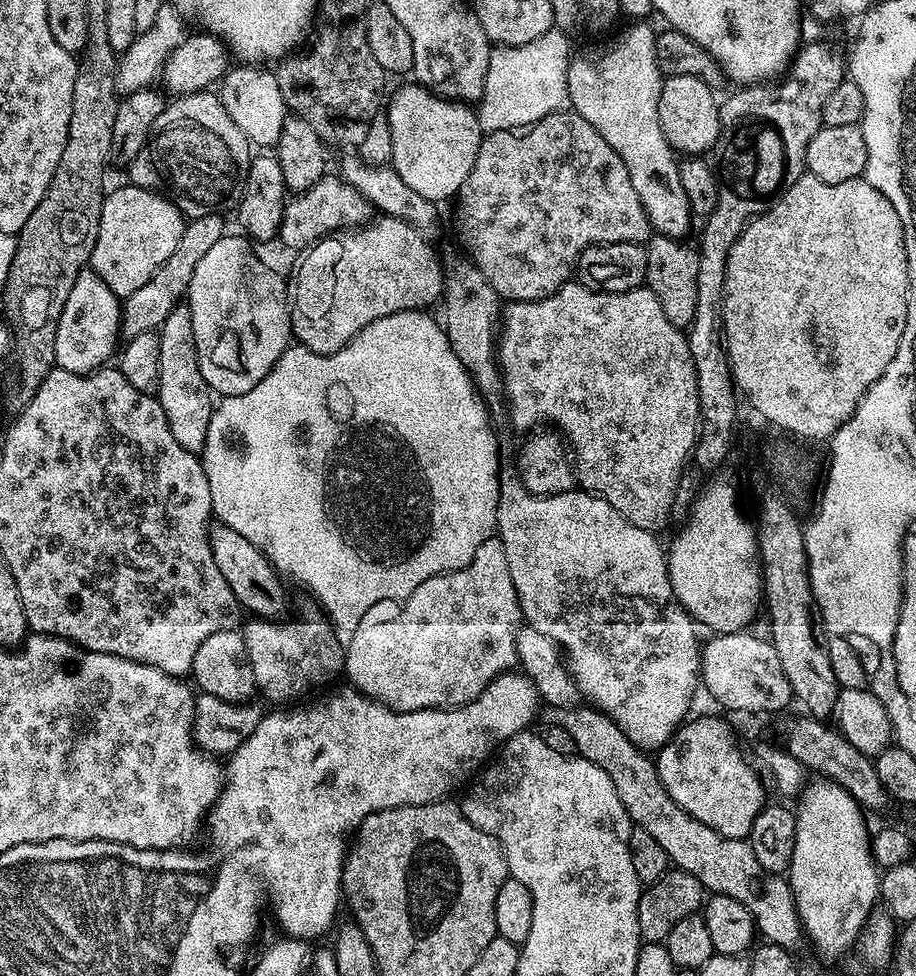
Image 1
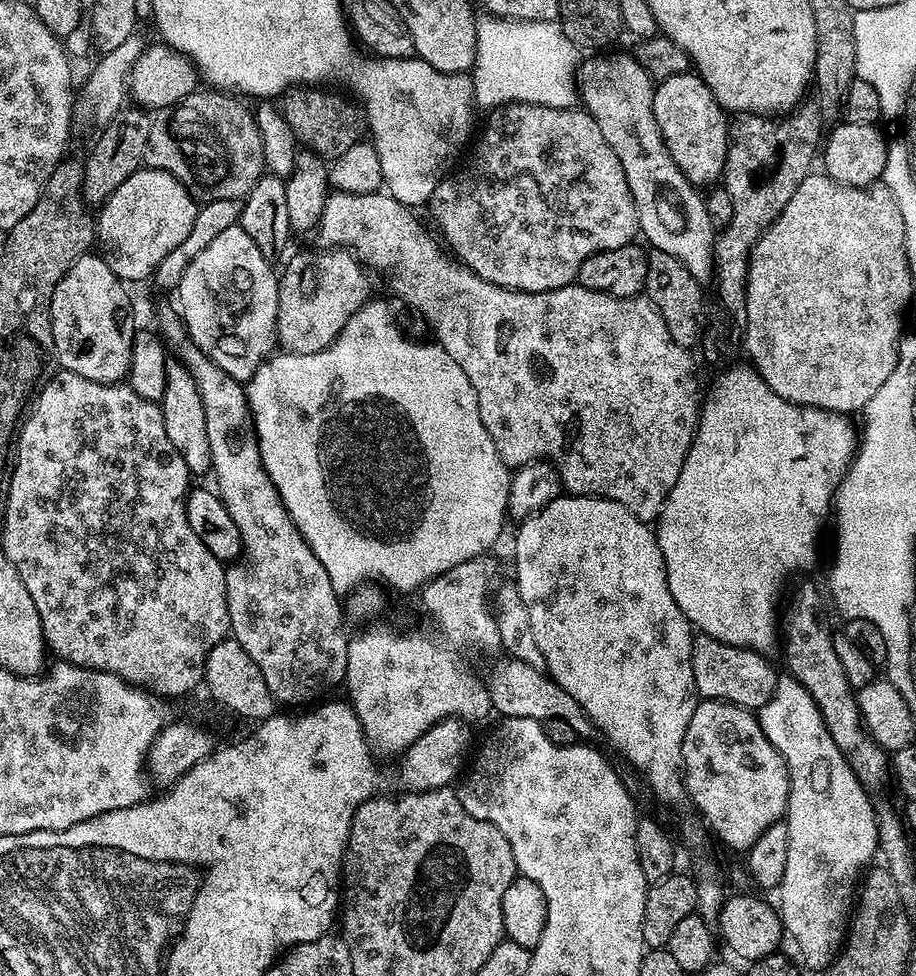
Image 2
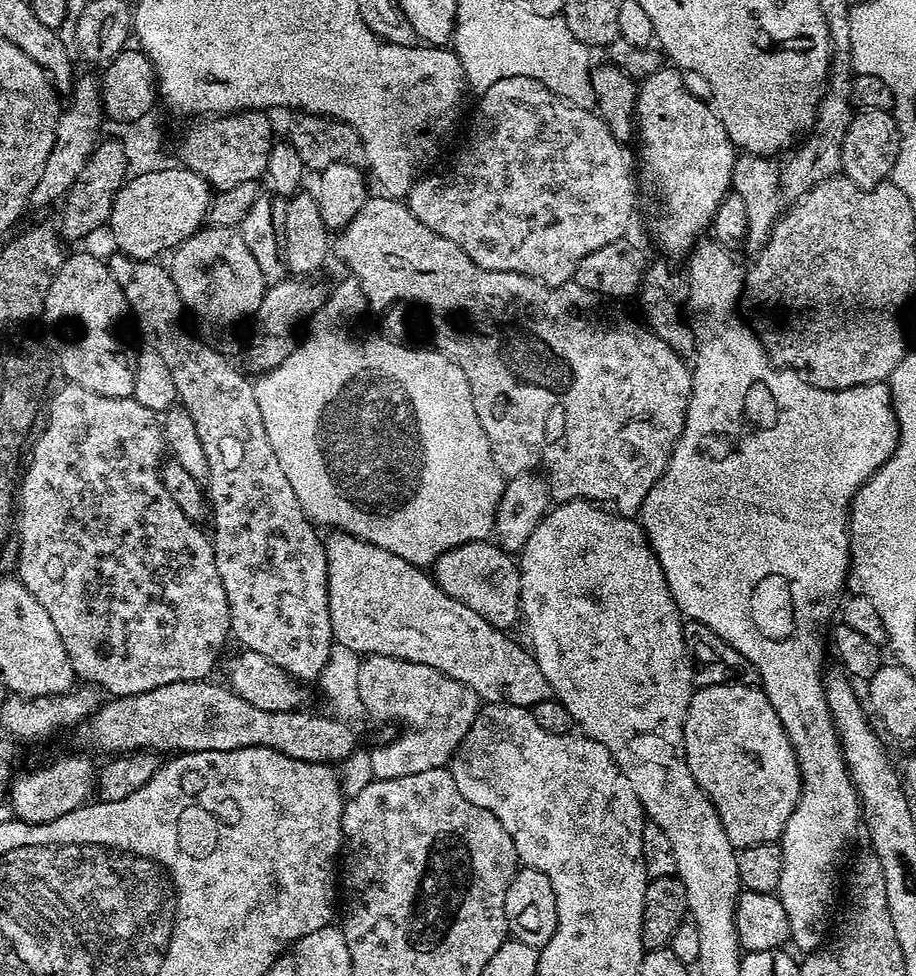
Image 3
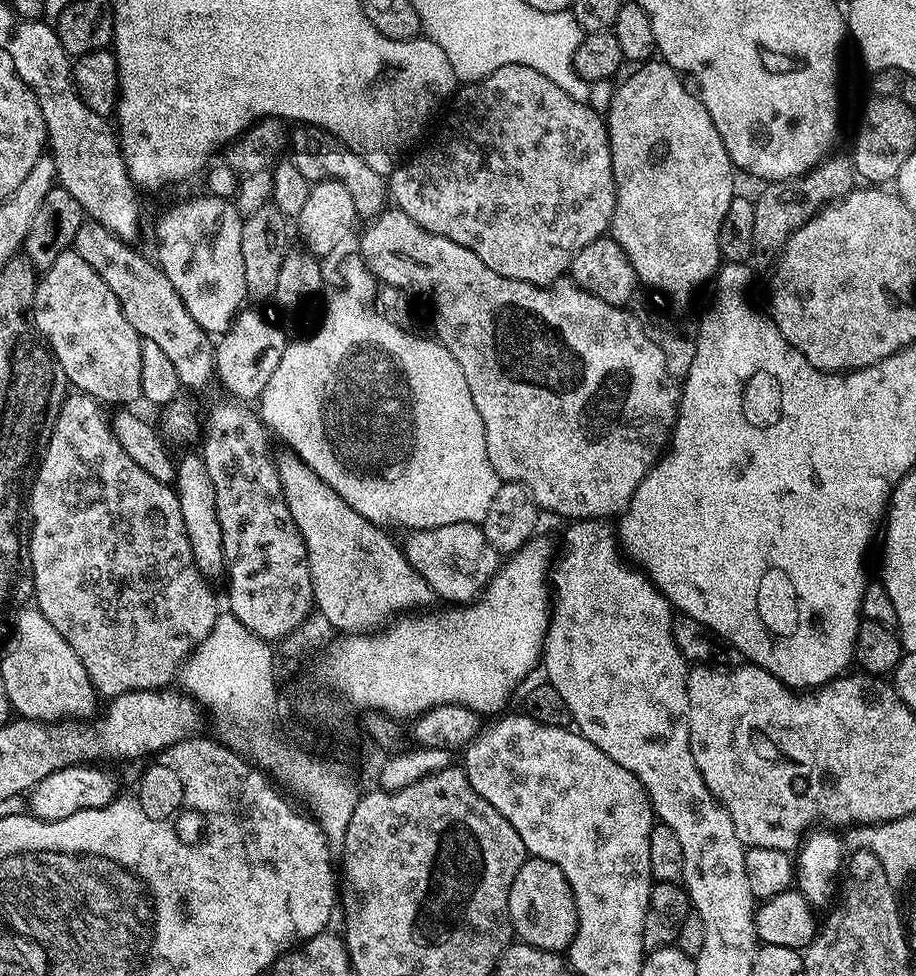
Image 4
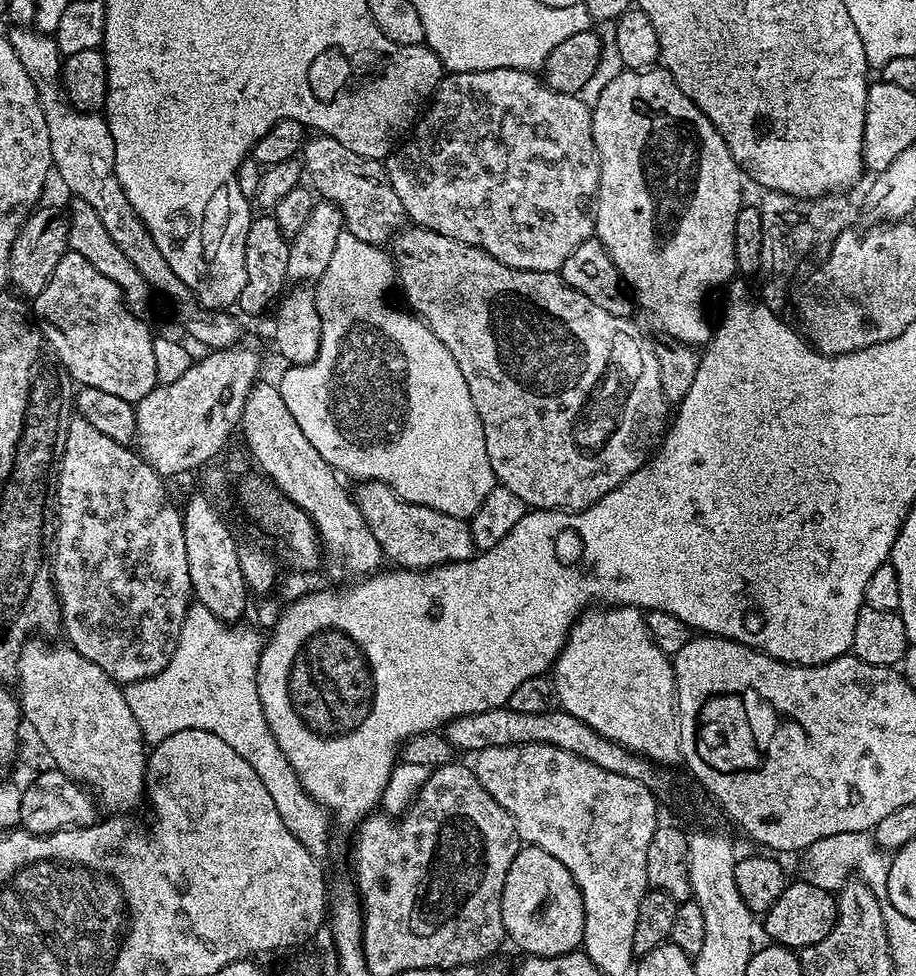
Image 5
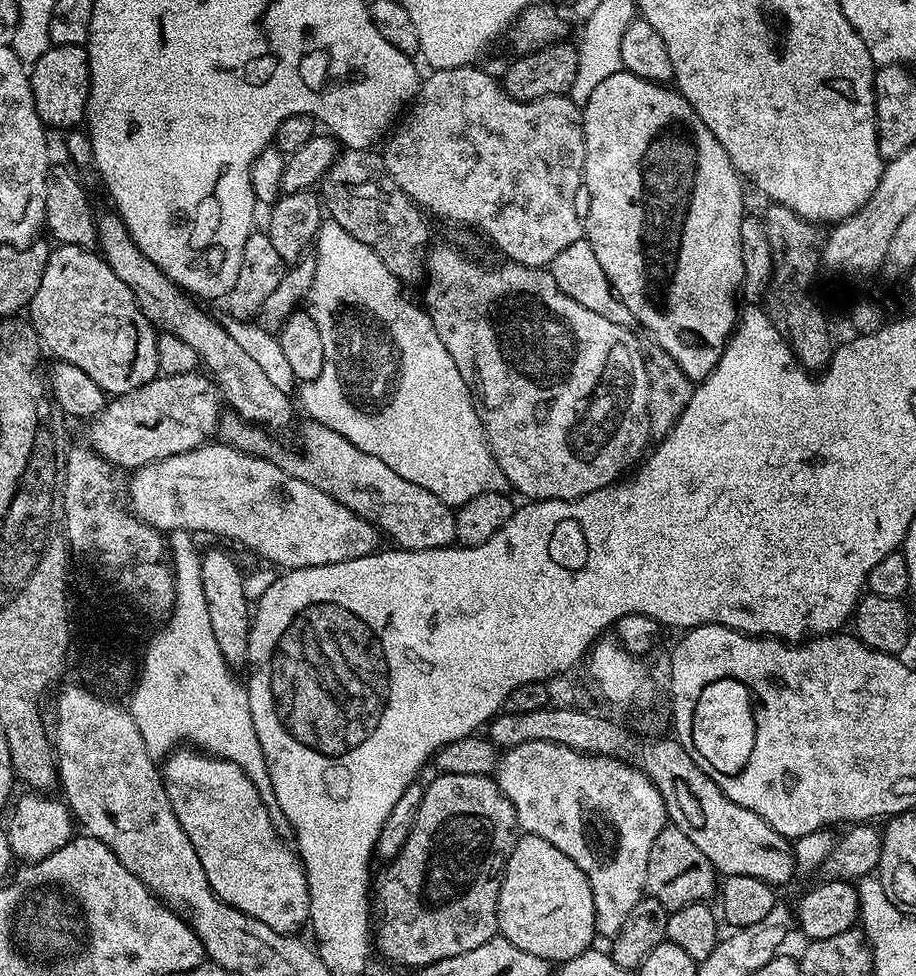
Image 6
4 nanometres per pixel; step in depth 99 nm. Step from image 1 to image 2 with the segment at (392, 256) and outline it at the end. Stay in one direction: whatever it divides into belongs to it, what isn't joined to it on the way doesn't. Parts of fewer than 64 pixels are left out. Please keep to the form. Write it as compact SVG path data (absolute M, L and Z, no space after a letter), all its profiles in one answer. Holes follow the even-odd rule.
M324 246L321 252L300 252L279 273L278 318L276 319L276 339L284 352L314 354L336 343L336 338L346 326L348 320L368 300L368 291L372 284L368 281L369 273L362 267L361 261L347 248Z

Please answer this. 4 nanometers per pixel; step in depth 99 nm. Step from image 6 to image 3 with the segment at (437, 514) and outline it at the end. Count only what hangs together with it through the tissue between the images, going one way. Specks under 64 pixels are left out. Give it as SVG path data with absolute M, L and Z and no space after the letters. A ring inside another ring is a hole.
M491 539L471 540L446 550L435 562L434 579L450 598L470 606L474 614L482 614L495 628L512 630L516 619L521 619L520 565Z

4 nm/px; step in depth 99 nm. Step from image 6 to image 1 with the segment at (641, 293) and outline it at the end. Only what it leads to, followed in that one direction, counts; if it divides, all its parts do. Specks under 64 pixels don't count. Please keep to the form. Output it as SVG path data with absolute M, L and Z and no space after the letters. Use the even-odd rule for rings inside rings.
M693 76L665 79L658 98L658 122L669 146L677 153L688 158L700 158L715 149L716 141L720 139L720 104L716 95L709 84Z

